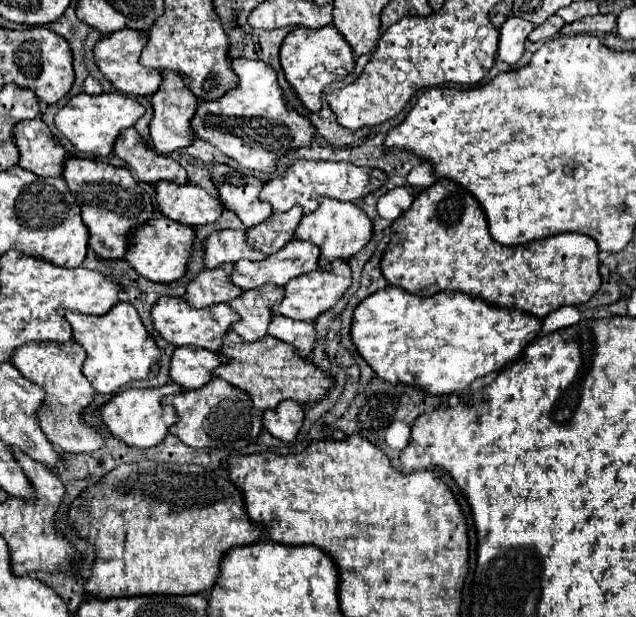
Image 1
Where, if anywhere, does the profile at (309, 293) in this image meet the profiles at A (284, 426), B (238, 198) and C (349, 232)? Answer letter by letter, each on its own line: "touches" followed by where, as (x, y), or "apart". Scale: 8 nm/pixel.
A: apart
B: apart
C: touches (331, 265)

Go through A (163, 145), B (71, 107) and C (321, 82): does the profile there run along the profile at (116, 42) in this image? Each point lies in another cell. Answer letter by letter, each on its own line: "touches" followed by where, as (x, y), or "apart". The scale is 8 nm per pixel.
A: touches (158, 86)
B: touches (127, 94)
C: apart

